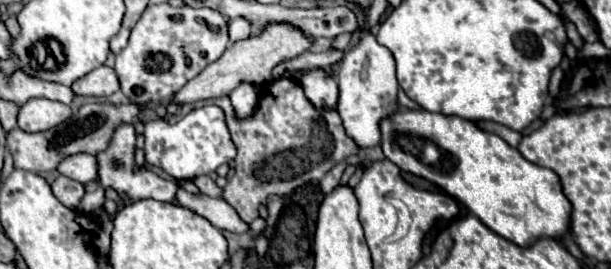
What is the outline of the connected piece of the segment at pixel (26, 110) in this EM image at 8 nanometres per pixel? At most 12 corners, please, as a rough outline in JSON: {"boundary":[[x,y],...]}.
{"boundary":[[50,99],[20,107],[18,127],[28,133],[52,129],[70,107]]}

